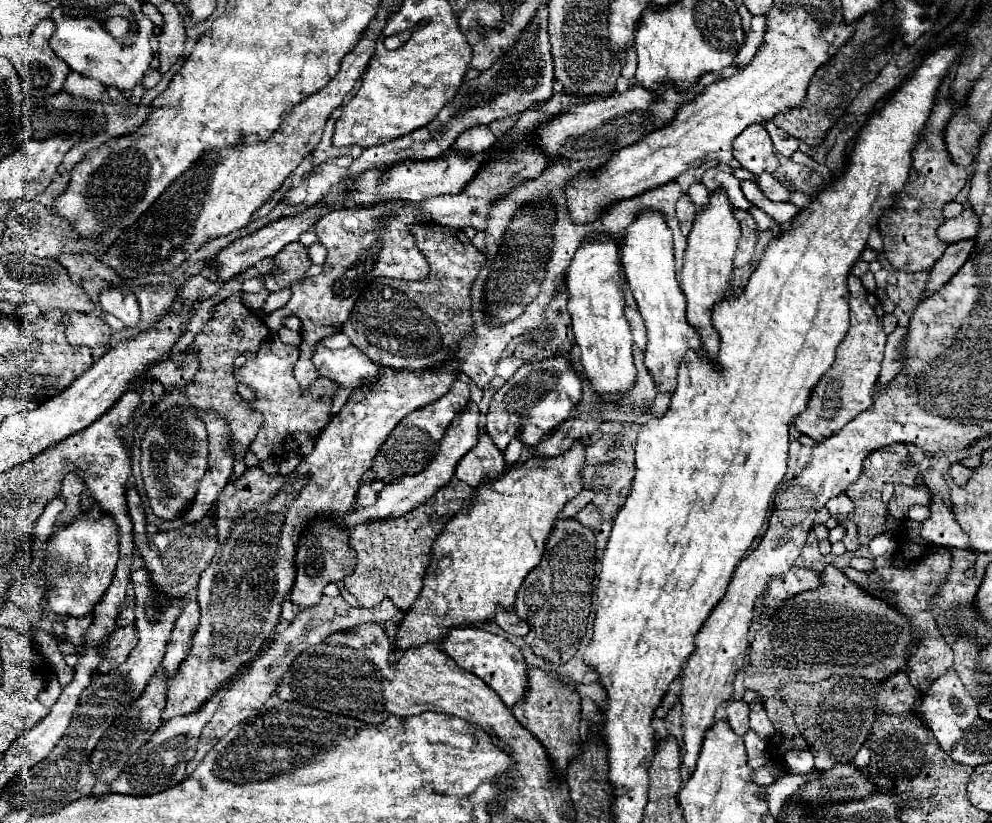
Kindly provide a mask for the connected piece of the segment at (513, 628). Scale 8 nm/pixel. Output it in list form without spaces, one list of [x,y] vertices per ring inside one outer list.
[[[498,608],[496,624],[498,624],[504,632],[510,632],[510,634],[514,634],[514,636],[526,636],[528,630],[530,630],[524,620],[520,620],[512,610],[504,610],[504,608]]]

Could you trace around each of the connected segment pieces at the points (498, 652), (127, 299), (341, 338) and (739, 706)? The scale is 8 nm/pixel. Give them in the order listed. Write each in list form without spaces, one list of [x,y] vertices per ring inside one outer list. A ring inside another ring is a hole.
[[[454,628],[448,632],[440,646],[460,668],[482,678],[508,708],[512,708],[524,698],[528,690],[528,666],[524,662],[522,652],[508,640],[494,636],[482,628]]]
[[[108,288],[108,290],[100,292],[98,302],[104,312],[114,314],[116,318],[124,320],[126,326],[136,326],[136,322],[140,320],[140,306],[138,306],[136,296],[132,292]]]
[[[340,332],[340,334],[334,334],[330,338],[324,338],[320,344],[326,348],[346,348],[350,344],[350,340]]]
[[[738,700],[726,706],[726,722],[730,724],[730,728],[738,734],[744,736],[748,732],[748,704]]]

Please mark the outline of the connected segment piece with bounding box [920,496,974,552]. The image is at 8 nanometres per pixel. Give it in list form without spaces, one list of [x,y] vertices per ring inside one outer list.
[[[932,496],[934,504],[930,506],[932,516],[922,522],[920,536],[928,544],[940,544],[940,546],[954,546],[968,552],[974,552],[970,546],[970,538],[960,530],[960,524],[956,522],[952,510],[942,502],[940,496]]]

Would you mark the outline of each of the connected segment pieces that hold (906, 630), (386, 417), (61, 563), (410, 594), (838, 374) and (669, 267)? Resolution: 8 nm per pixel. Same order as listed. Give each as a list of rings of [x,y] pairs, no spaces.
[[[828,566],[822,574],[822,586],[818,590],[808,590],[790,598],[776,614],[768,620],[766,626],[754,636],[748,654],[748,666],[744,672],[744,688],[752,690],[764,702],[764,710],[774,724],[774,734],[768,738],[768,754],[774,764],[784,764],[784,754],[790,750],[808,750],[806,740],[798,734],[794,726],[792,712],[782,704],[776,694],[778,684],[784,682],[822,682],[830,676],[860,676],[872,684],[878,684],[892,674],[898,674],[906,668],[908,658],[912,656],[912,626],[904,614],[898,614],[880,598],[868,596],[858,584],[854,584],[846,574],[834,566]]]
[[[448,362],[444,368],[440,370],[422,370],[422,372],[408,372],[408,370],[392,370],[392,368],[382,368],[382,378],[374,384],[368,384],[368,386],[362,386],[364,390],[368,390],[368,394],[354,394],[350,396],[350,400],[346,402],[346,406],[340,410],[338,416],[334,416],[330,420],[330,424],[322,430],[322,434],[318,436],[316,444],[314,444],[314,450],[310,454],[306,454],[300,462],[300,466],[282,476],[282,474],[276,474],[276,476],[268,476],[266,472],[262,472],[260,468],[248,468],[242,478],[236,478],[232,484],[228,484],[220,496],[218,496],[218,508],[216,508],[216,528],[218,528],[218,550],[210,562],[210,566],[202,572],[200,576],[200,584],[198,584],[198,600],[202,600],[202,618],[198,622],[198,630],[194,632],[194,638],[192,638],[192,646],[190,646],[190,654],[186,656],[186,660],[182,662],[182,666],[178,668],[178,674],[174,676],[172,684],[168,686],[168,702],[166,702],[166,708],[162,712],[162,722],[168,722],[170,718],[174,716],[180,716],[180,714],[192,714],[194,710],[198,710],[198,706],[202,706],[202,702],[208,702],[210,696],[220,688],[224,686],[226,682],[234,680],[236,674],[246,666],[250,664],[250,660],[268,644],[268,640],[272,640],[274,636],[274,628],[276,624],[280,622],[280,606],[282,602],[288,598],[292,586],[294,586],[294,580],[296,580],[296,564],[294,564],[294,554],[296,554],[296,546],[298,546],[298,538],[302,536],[302,530],[306,530],[306,522],[310,522],[310,518],[314,518],[314,514],[334,514],[334,518],[342,520],[344,514],[348,514],[352,510],[352,502],[354,502],[354,496],[358,492],[358,486],[360,486],[360,480],[364,476],[364,472],[370,468],[374,456],[378,454],[378,448],[380,444],[386,440],[386,436],[396,428],[396,424],[410,412],[434,402],[436,398],[440,398],[442,394],[446,394],[446,390],[450,390],[452,382],[456,380],[456,368],[454,368],[454,362]]]
[[[80,514],[72,524],[62,526],[48,542],[46,574],[50,588],[46,590],[48,604],[56,614],[88,616],[112,582],[118,562],[118,526],[110,516],[92,520],[88,514]]]
[[[452,478],[442,486],[426,504],[408,512],[404,518],[388,518],[382,522],[360,524],[350,532],[350,546],[356,550],[356,568],[346,576],[344,588],[354,594],[364,608],[376,606],[382,598],[392,598],[400,610],[408,610],[422,590],[422,578],[430,564],[430,550],[438,534],[450,518],[468,512],[474,488],[466,482]]]
[[[848,276],[848,300],[850,308],[850,328],[844,338],[844,342],[838,346],[838,356],[834,364],[830,366],[830,372],[826,372],[818,386],[810,392],[810,400],[806,406],[806,412],[798,414],[794,420],[794,426],[810,436],[816,442],[822,442],[830,438],[830,434],[836,434],[842,426],[846,426],[850,420],[854,420],[860,412],[868,410],[872,404],[872,392],[874,382],[880,372],[880,364],[884,358],[884,346],[886,346],[886,332],[882,328],[884,310],[880,300],[864,290],[860,278]]]
[[[642,212],[628,228],[620,246],[620,260],[634,294],[638,312],[646,324],[646,350],[644,364],[652,374],[656,390],[672,394],[676,388],[676,372],[688,350],[702,354],[700,334],[686,322],[686,300],[676,280],[674,254],[672,254],[672,232],[660,212]]]

